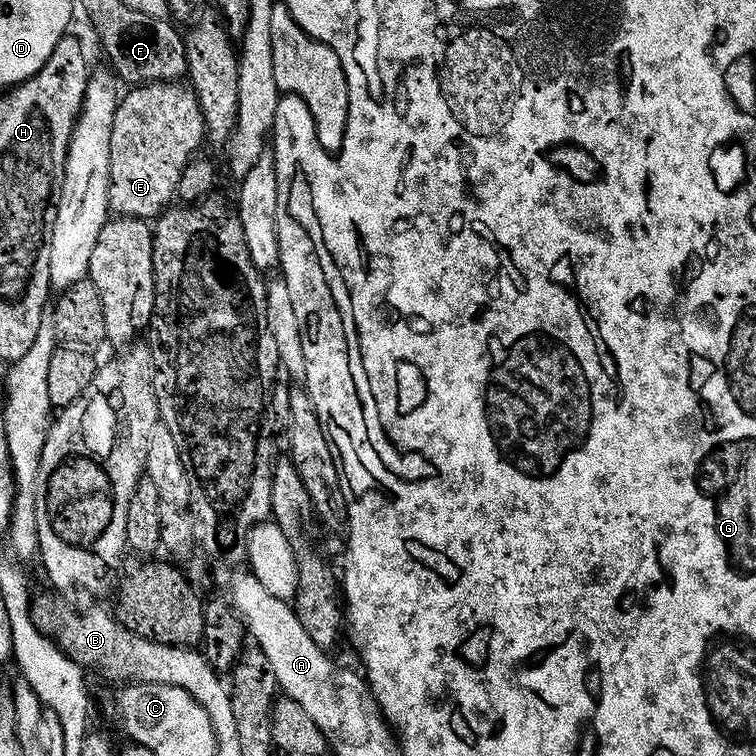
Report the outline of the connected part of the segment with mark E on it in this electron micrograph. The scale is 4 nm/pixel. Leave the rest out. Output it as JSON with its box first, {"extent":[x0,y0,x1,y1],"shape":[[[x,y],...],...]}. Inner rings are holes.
{"extent":[108,82,206,218],"shape":[[[153,82],[132,86],[117,103],[114,126],[110,130],[108,207],[113,213],[155,218],[173,203],[183,168],[201,151],[200,143],[206,140],[196,93],[182,85]]]}

